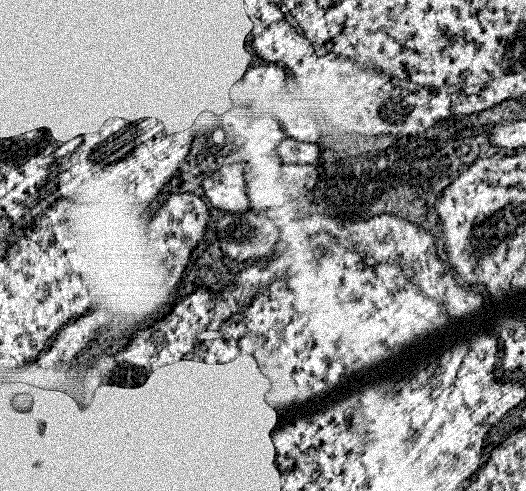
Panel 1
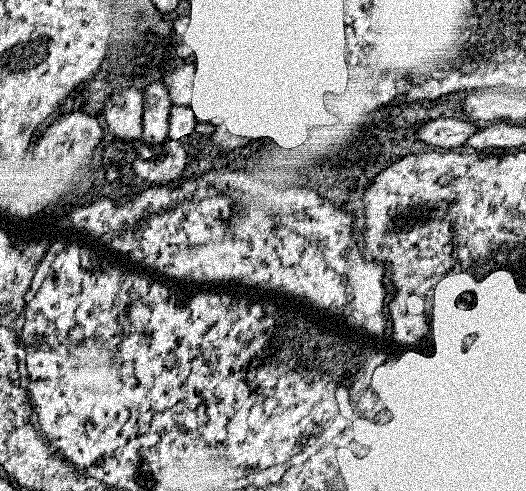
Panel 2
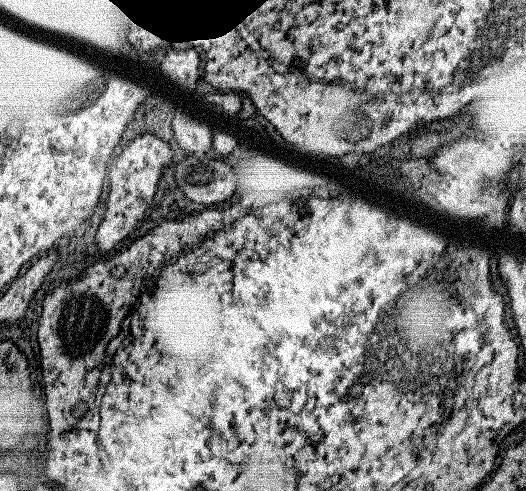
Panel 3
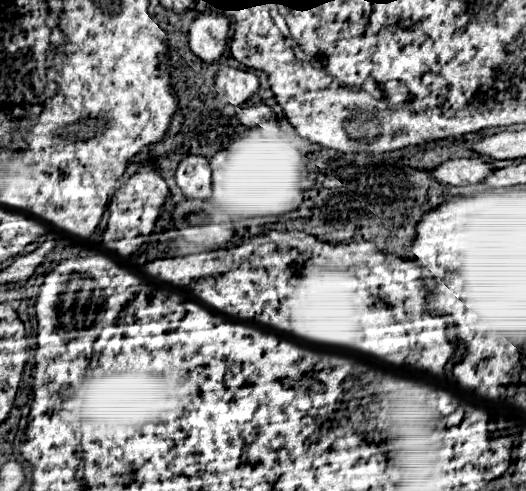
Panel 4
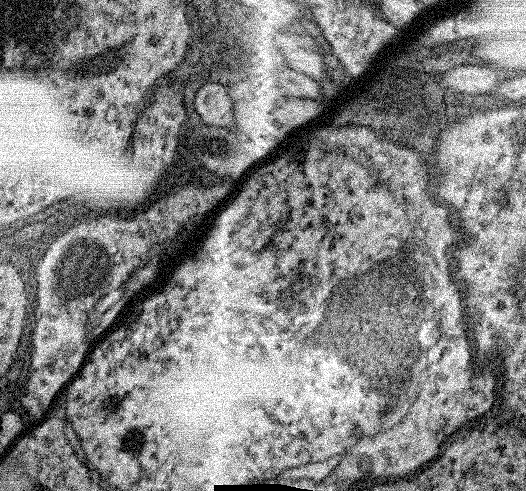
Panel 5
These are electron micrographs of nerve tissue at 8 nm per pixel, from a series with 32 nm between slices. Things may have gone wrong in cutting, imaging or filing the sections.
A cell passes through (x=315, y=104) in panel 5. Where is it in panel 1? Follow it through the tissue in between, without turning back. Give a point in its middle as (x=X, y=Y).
(x=298, y=180)

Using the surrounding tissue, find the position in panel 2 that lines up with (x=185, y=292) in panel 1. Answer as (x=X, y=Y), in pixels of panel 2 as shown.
(x=87, y=204)

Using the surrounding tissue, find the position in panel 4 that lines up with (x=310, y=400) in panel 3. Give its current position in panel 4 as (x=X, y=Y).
(x=275, y=438)

